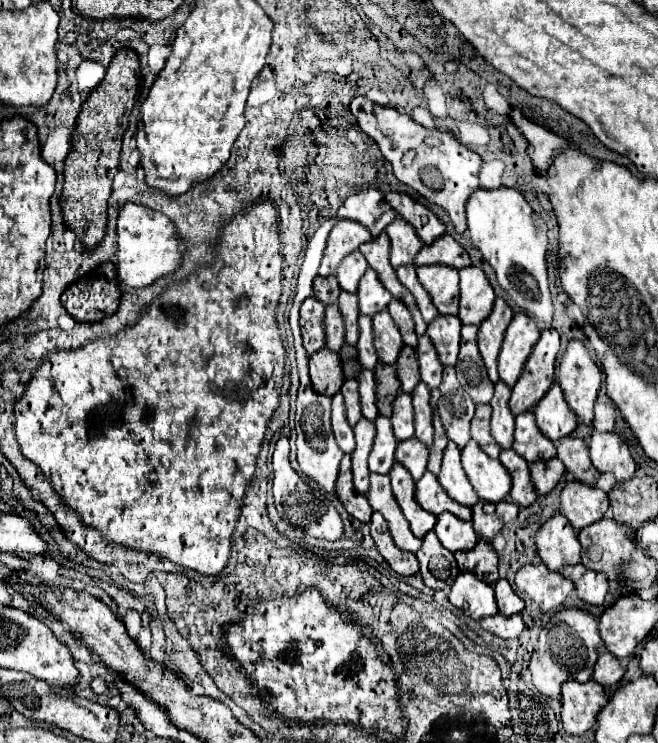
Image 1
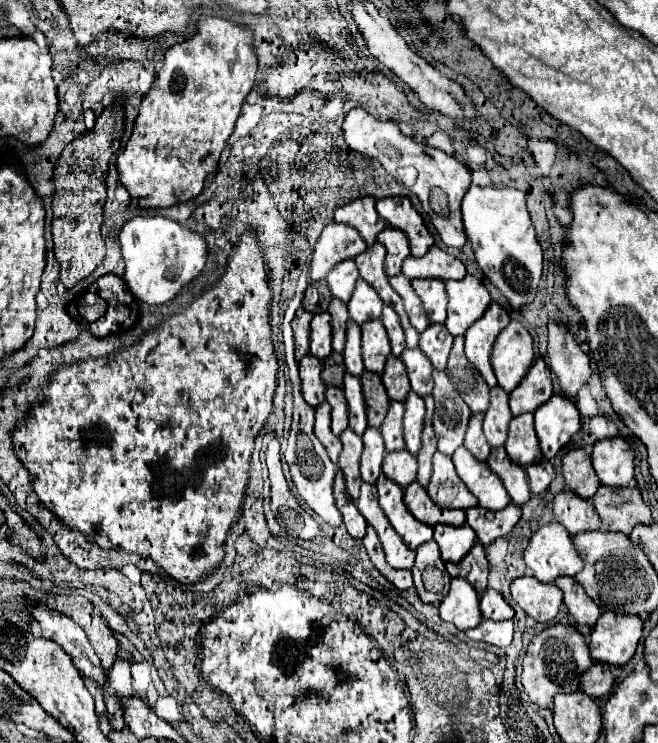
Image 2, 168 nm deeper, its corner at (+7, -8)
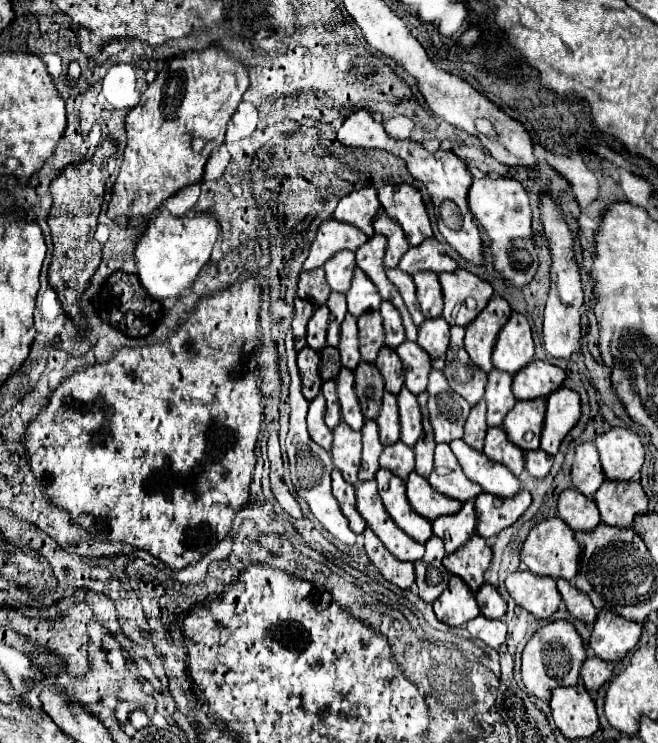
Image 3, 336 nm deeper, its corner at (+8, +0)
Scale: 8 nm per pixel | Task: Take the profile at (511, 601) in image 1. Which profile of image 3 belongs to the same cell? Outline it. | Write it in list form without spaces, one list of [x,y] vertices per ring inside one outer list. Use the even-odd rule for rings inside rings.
[[[484,584],[478,592],[476,592],[476,602],[480,606],[482,616],[494,620],[494,618],[502,618],[506,612],[506,602],[504,598],[498,594],[498,590],[490,584]]]

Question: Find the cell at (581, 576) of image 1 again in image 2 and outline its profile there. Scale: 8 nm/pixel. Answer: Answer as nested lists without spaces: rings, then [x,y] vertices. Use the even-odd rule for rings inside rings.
[[[559,576],[555,580],[555,586],[563,590],[565,606],[577,624],[593,626],[597,622],[601,610],[597,608],[597,604],[593,604],[593,600],[589,600],[589,596],[585,596],[585,590],[581,590],[581,584],[577,584],[575,578]]]

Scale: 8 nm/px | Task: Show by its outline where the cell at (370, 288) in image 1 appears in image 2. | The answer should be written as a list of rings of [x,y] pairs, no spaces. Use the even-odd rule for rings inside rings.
[[[359,278],[357,286],[355,286],[355,292],[353,292],[347,306],[349,306],[351,320],[361,326],[367,320],[373,320],[373,318],[381,316],[383,300],[377,296],[377,292],[369,284],[365,284],[365,280]]]

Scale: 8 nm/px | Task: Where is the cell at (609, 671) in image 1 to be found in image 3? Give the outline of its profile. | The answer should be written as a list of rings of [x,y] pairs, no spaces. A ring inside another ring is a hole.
[[[592,656],[592,658],[584,660],[582,670],[580,670],[580,678],[582,678],[582,684],[586,686],[588,692],[596,692],[612,678],[612,672],[614,672],[612,662],[604,662],[598,656]]]

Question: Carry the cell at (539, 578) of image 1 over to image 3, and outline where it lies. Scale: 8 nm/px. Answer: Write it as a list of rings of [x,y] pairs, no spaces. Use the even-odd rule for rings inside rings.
[[[514,572],[506,578],[506,590],[516,600],[518,606],[526,608],[536,618],[550,618],[560,604],[560,592],[556,592],[556,582],[552,578],[542,578],[530,572]]]

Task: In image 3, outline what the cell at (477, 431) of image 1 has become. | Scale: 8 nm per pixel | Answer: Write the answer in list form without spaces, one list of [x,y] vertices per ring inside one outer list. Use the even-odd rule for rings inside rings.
[[[480,400],[476,406],[472,406],[472,412],[466,420],[466,428],[464,428],[466,444],[472,446],[474,450],[482,450],[486,430],[488,430],[488,426],[486,426],[486,404],[484,404],[484,400]]]

